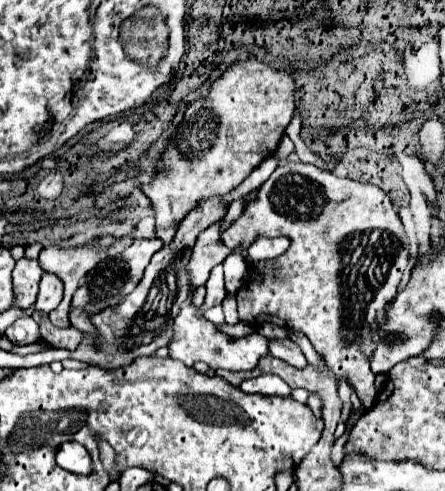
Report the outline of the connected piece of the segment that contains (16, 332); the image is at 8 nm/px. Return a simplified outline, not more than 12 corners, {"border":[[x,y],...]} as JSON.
{"border":[[21,316],[5,330],[17,346],[39,340],[39,324],[33,316]]}

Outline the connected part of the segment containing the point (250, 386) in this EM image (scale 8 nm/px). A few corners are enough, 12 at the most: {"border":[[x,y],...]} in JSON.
{"border":[[275,374],[241,382],[245,394],[287,396],[291,388]]}

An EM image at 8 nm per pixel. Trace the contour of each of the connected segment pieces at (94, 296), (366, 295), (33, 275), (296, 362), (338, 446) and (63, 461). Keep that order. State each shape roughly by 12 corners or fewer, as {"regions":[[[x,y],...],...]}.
{"regions":[[[135,240],[93,268],[71,300],[89,316],[139,284],[159,240]],[[279,164],[223,232],[287,236],[239,320],[305,332],[363,406],[403,224],[373,184]],[[21,258],[13,270],[13,306],[35,304],[43,270]],[[291,338],[269,340],[269,354],[287,364],[307,364]],[[348,425],[344,434],[335,441],[331,459],[339,467],[344,457],[344,447],[352,426]],[[65,442],[57,464],[75,474],[91,474],[93,462],[79,442]]]}

